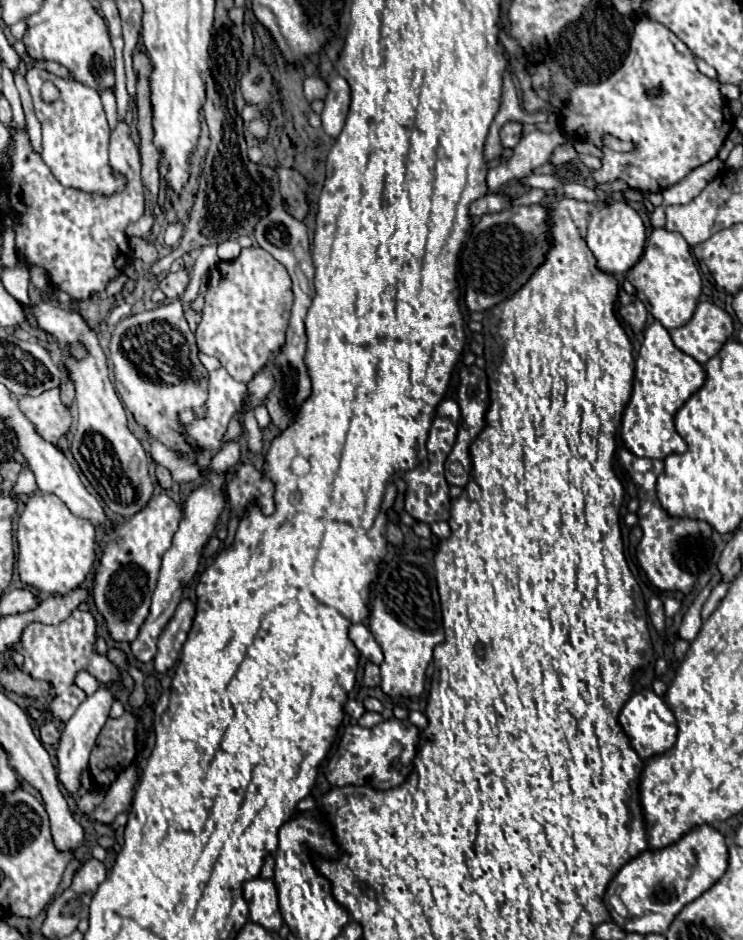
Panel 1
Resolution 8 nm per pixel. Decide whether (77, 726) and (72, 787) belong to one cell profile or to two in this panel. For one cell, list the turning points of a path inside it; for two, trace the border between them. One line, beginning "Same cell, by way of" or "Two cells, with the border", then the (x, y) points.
Same cell, by way of (75, 764)

